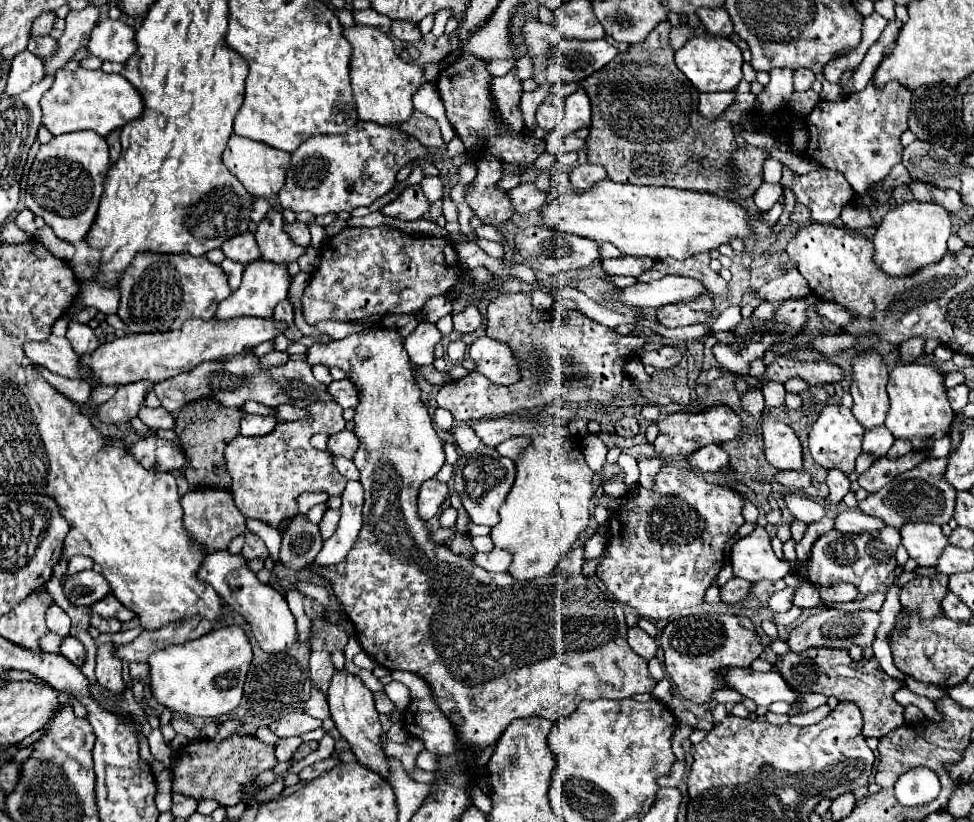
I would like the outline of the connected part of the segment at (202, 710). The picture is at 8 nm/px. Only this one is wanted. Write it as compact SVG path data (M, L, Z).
M221 627L195 641L155 651L149 663L149 687L155 701L173 713L193 717L221 717L231 713L241 697L243 683L253 659L251 645L241 627Z

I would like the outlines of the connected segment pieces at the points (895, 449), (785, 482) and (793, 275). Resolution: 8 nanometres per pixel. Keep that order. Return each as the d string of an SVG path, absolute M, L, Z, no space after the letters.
M897 439L897 441L891 445L891 451L887 451L887 457L889 457L889 459L897 459L897 457L901 457L901 455L907 455L911 449L913 449L911 443L907 443L907 441L903 441L903 439Z
M777 471L773 477L771 477L771 483L779 483L783 487L787 487L787 491L799 491L799 489L805 489L809 487L811 483L811 475L805 473L805 471Z
M791 269L785 275L781 275L775 281L765 283L755 291L755 297L761 301L787 301L787 299L801 299L811 293L805 277L797 271Z

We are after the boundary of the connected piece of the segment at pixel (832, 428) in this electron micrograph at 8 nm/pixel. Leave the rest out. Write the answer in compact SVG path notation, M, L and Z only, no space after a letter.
M827 405L819 419L813 423L809 433L809 451L813 459L825 467L825 469L841 469L845 475L851 475L855 471L855 459L861 455L861 441L863 441L865 429L859 427L857 419L853 417L851 409L843 405Z

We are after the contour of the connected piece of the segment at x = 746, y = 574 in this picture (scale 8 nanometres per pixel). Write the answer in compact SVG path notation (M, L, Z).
M757 525L751 535L739 539L731 549L730 562L735 577L743 577L751 583L783 579L791 565L779 561L771 549L771 539L765 527Z

